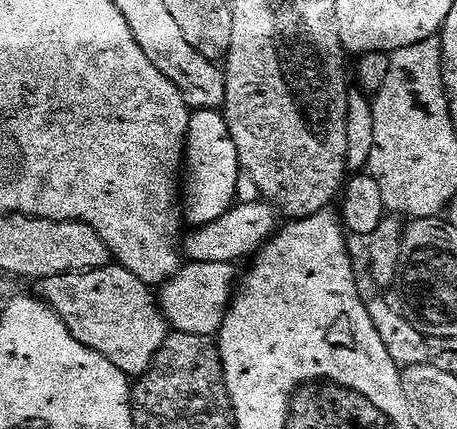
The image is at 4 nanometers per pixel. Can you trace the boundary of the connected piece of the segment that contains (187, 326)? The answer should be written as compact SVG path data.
M224 262L183 263L172 279L161 285L158 302L166 323L175 332L217 337L236 291L235 265Z

